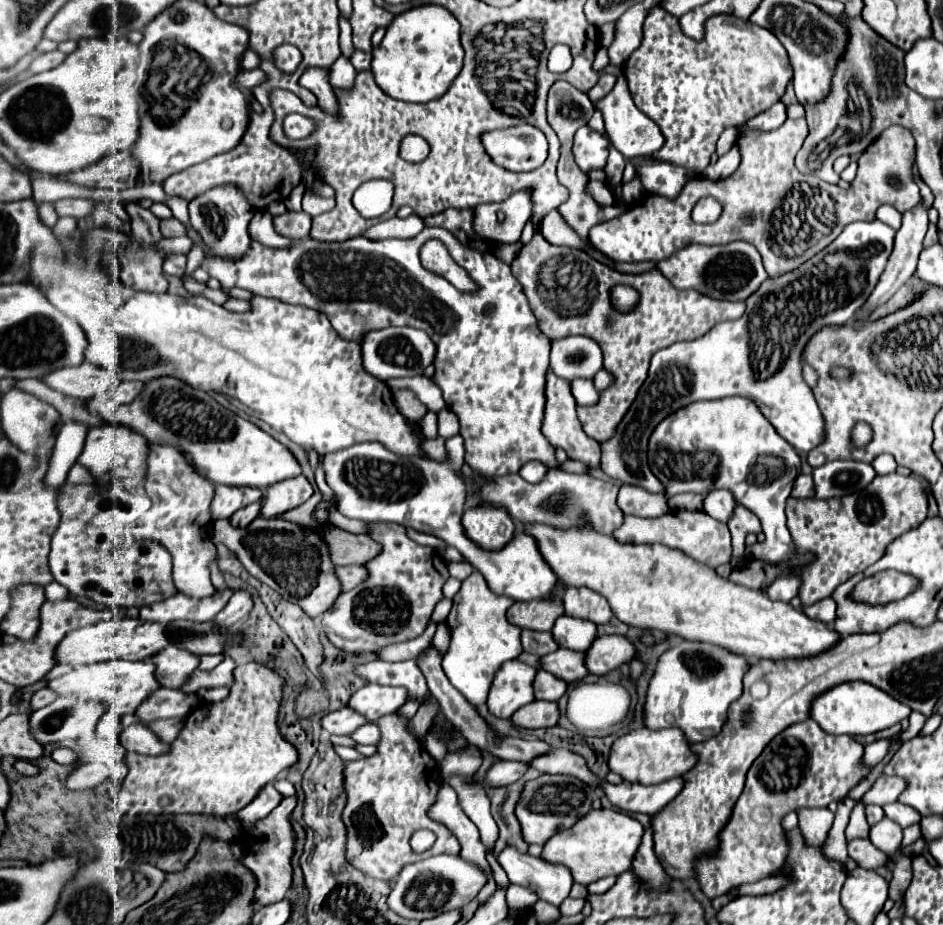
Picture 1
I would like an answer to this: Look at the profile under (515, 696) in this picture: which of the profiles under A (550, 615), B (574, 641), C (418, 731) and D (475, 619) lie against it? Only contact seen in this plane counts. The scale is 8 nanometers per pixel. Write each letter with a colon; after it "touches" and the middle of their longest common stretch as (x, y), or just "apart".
A: apart
B: apart
C: apart
D: touches (493, 676)

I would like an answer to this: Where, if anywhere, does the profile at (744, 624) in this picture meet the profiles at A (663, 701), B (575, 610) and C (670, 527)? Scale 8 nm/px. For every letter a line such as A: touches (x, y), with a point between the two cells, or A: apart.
A: touches (718, 646)
B: touches (597, 593)
C: touches (667, 547)

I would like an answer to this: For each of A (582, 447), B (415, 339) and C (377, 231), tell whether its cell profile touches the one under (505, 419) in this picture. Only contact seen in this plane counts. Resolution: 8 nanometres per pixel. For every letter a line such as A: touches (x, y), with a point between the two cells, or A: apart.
A: touches (543, 414)
B: touches (406, 326)
C: touches (394, 237)

